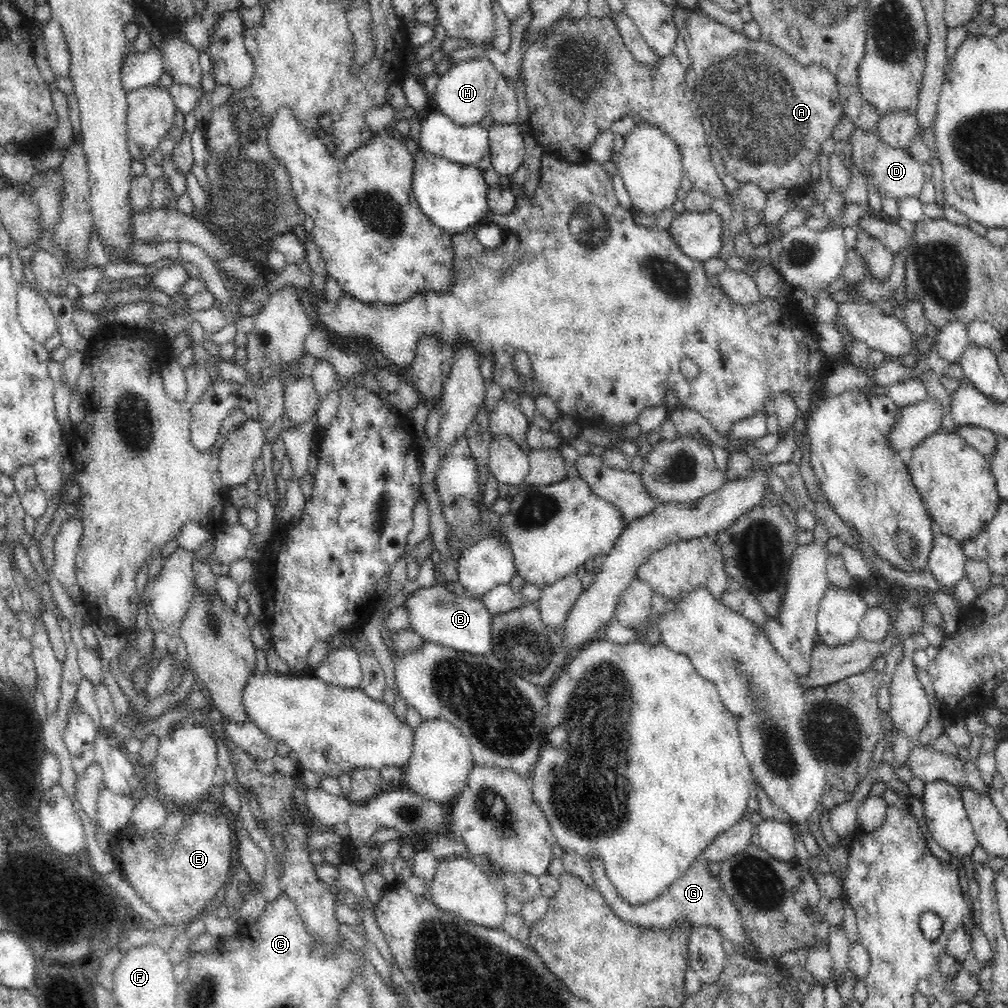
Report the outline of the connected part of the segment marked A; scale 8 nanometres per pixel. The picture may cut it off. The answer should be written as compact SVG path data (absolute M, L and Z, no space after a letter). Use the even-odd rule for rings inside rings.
M678 3L670 5L675 23L679 28L682 40L686 43L687 50L689 51L690 61L692 68L696 74L696 88L693 91L695 100L698 102L698 112L701 116L701 121L704 130L707 134L707 141L712 144L718 154L724 160L724 166L728 170L728 174L737 180L739 184L745 182L755 182L767 194L777 190L777 188L785 188L785 190L792 190L802 187L810 187L814 181L810 176L810 164L816 160L816 156L820 154L822 145L826 144L826 140L830 138L835 126L840 122L843 115L843 106L839 101L839 92L837 89L837 78L831 73L828 66L821 63L814 65L800 65L790 54L786 53L783 49L776 47L776 45L769 44L766 40L748 38L744 33L738 33L734 29L729 28L724 23L720 23L707 14L703 10L692 9L684 7Z

